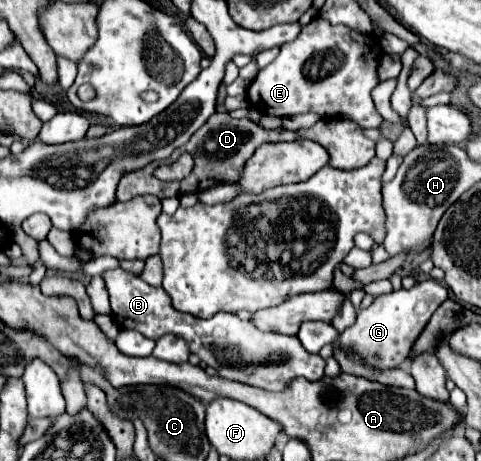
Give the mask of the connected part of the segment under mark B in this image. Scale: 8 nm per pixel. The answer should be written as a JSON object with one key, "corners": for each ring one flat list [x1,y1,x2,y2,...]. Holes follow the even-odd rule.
{"corners":[[121,267,105,271,103,281,107,285,113,317,119,327,135,329,153,341,163,335,183,337,189,345,189,351,205,361,209,367,213,367,223,379,269,391,281,391,287,381,295,377,305,377,307,381,317,381,323,377,325,359,321,355,307,353,297,337,261,331,253,327,251,321,243,321,237,315,223,311,215,313,209,319,197,319,189,313,181,313,169,305,169,295,163,287,153,287,145,283,139,275,123,271],[235,347,239,347,241,363,235,363]]}

